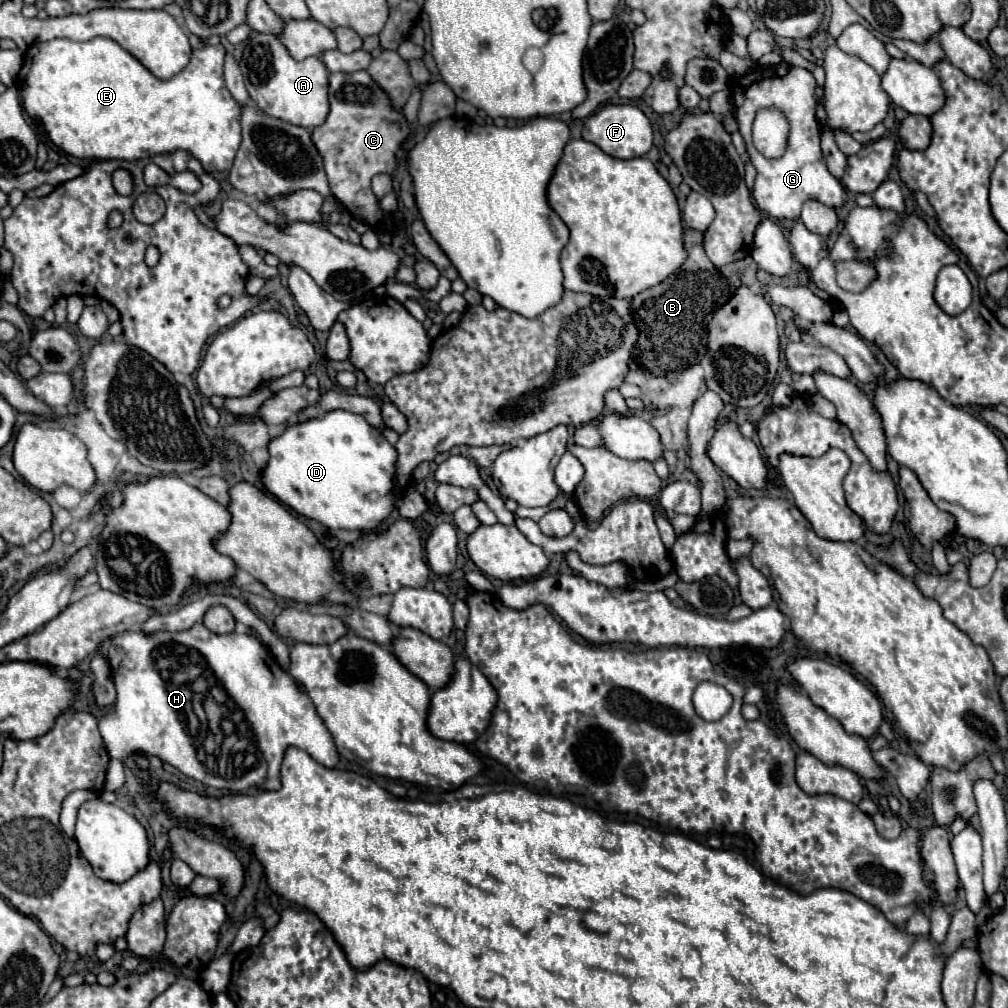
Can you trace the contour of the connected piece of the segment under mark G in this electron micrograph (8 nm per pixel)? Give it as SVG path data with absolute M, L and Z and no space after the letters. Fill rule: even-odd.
M755 68L745 72L743 76L735 76L731 82L731 96L735 108L735 120L739 124L739 132L745 138L747 152L751 156L751 164L757 170L753 184L753 198L757 206L773 218L789 218L795 220L801 214L801 206L805 200L819 200L827 206L841 206L845 202L845 188L841 182L827 170L825 158L819 148L819 122L815 118L815 78L805 68L787 68L785 78L777 76L775 68ZM761 108L777 108L789 122L787 148L779 158L765 158L753 146L753 122Z

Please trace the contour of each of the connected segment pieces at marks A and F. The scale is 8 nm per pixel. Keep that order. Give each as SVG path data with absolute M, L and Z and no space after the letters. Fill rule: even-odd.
M255 34L247 40L239 66L245 76L247 92L261 112L303 128L315 128L325 122L329 112L329 72L319 58L309 56L297 62L273 34Z
M605 104L595 114L589 116L589 120L583 126L583 140L597 144L605 154L611 154L613 158L637 158L645 156L653 148L653 128L649 118L637 108L629 104Z

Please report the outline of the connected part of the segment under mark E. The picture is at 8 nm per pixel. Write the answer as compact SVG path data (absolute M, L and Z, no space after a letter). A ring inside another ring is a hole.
M53 38L39 42L25 54L17 84L23 108L33 122L43 126L51 142L63 152L83 160L139 160L163 152L187 150L201 160L207 172L231 170L241 146L241 106L231 98L223 82L225 48L205 46L193 50L191 62L171 80L157 80L137 58L109 38L73 42Z

